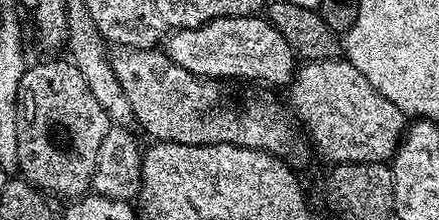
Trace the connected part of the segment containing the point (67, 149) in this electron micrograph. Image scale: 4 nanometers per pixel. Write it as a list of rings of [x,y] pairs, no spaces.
[[[73,62],[27,65],[18,85],[16,108],[18,170],[37,190],[50,196],[59,194],[65,200],[83,197],[96,172],[96,152],[111,128],[110,118]]]

